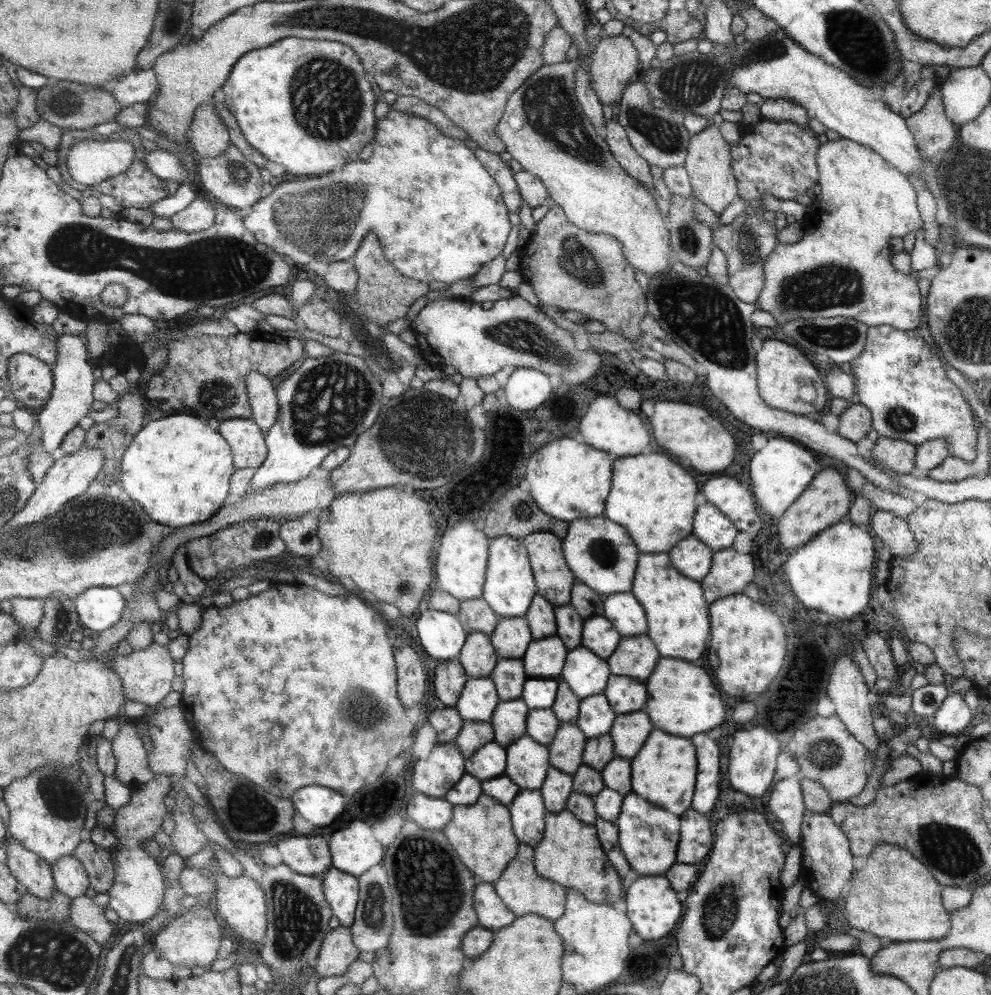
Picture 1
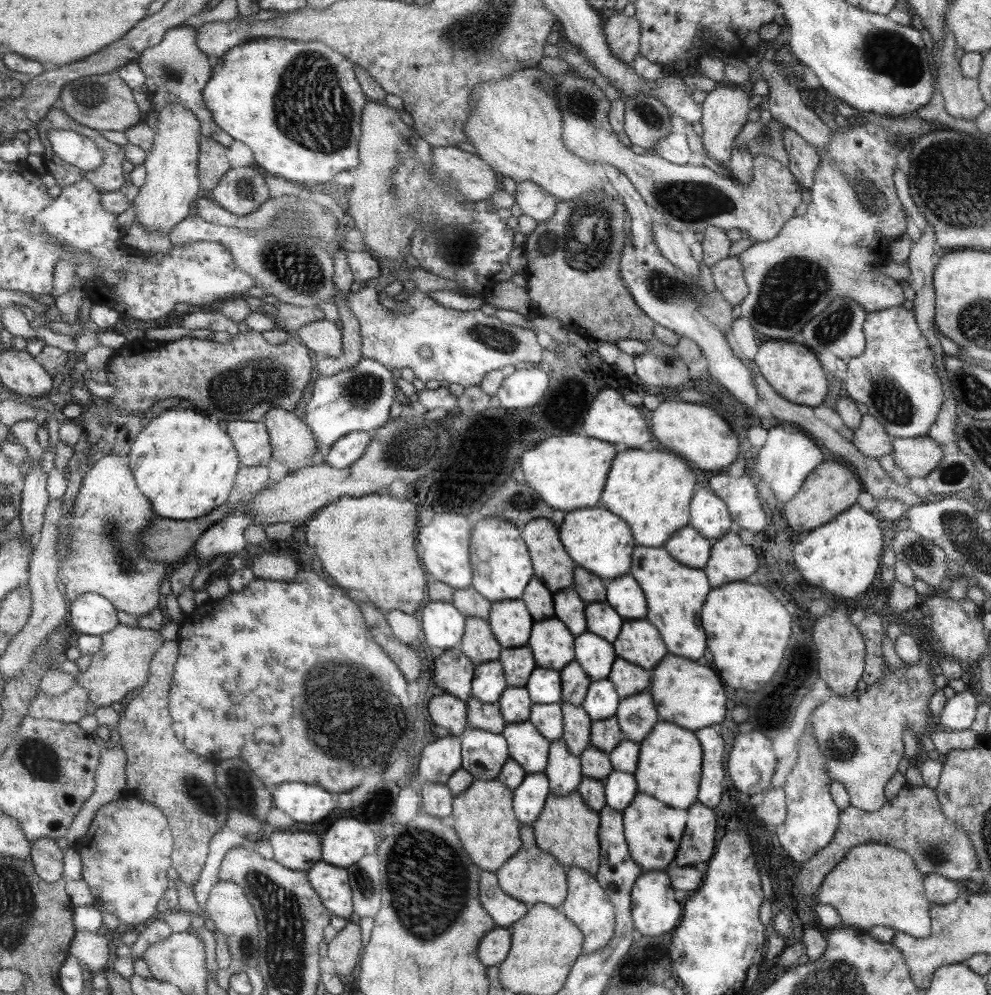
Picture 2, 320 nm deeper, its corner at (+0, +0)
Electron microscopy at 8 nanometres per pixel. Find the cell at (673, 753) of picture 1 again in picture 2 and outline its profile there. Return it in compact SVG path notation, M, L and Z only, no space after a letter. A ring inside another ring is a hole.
M661 721L657 728L652 728L639 746L637 766L633 774L639 794L655 797L669 808L687 810L697 800L695 796L701 776L701 746L695 734Z

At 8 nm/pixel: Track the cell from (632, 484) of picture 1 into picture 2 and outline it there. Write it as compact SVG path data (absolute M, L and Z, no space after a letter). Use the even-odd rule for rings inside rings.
M625 450L613 459L613 472L609 472L609 484L604 484L605 496L600 496L600 505L609 512L617 512L621 520L629 520L637 544L661 547L673 532L689 522L689 500L693 498L695 476L685 462L671 454L657 450Z

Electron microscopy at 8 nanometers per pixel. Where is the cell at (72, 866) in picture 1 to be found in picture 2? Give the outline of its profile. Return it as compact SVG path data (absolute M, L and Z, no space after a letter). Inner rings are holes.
M44 838L32 843L31 859L37 874L45 881L54 883L64 874L64 849L57 846L55 839Z

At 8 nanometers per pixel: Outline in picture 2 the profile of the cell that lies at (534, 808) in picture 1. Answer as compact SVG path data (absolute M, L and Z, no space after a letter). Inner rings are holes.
M544 772L528 773L526 778L514 790L514 809L522 824L533 825L540 818L551 789Z

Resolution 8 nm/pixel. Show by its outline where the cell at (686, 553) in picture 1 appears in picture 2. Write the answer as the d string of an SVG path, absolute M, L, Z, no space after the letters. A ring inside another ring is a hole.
M692 526L673 532L672 537L662 544L681 565L688 568L703 569L708 564L712 541L701 536Z

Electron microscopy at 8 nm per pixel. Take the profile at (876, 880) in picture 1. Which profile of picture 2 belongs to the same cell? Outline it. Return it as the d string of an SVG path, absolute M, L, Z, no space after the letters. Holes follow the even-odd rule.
M867 843L851 848L844 858L824 876L815 892L815 902L832 906L843 925L868 931L871 926L887 926L909 936L923 938L931 928L923 896L924 874L919 874L912 857L891 845Z

